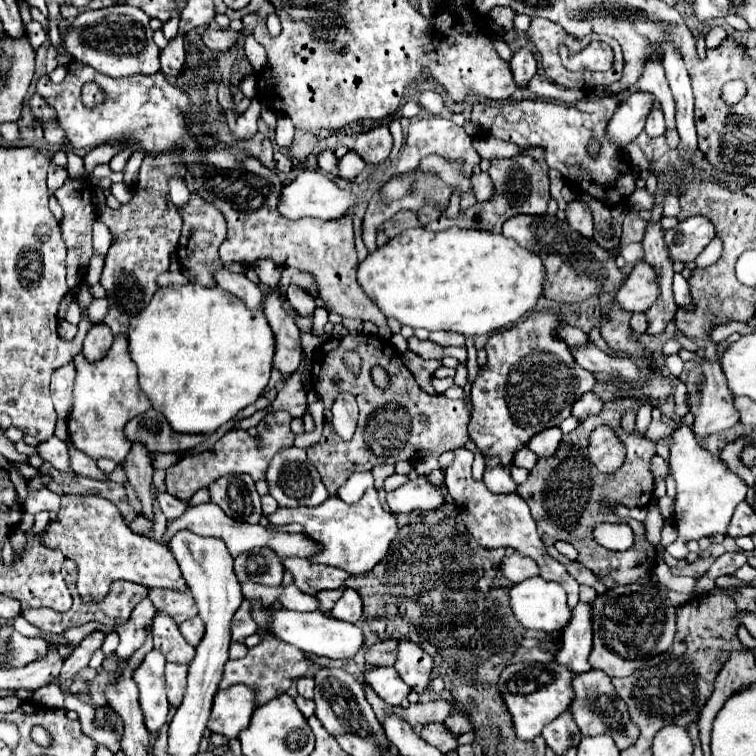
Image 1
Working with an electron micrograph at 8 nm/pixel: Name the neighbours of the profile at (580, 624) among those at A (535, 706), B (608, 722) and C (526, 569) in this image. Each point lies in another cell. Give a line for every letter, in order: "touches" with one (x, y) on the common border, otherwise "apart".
A: touches (566, 666)
B: touches (584, 672)
C: apart

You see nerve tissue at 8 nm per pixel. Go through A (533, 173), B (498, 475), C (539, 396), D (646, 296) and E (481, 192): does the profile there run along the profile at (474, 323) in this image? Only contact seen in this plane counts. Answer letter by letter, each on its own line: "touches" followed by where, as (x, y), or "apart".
A: touches (463, 227)
B: apart
C: touches (505, 328)
D: apart
E: apart

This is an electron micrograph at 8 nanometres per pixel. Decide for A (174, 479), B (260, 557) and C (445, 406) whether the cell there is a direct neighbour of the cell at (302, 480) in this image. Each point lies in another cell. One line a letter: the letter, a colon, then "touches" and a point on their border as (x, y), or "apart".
A: touches (273, 457)
B: apart
C: touches (318, 473)

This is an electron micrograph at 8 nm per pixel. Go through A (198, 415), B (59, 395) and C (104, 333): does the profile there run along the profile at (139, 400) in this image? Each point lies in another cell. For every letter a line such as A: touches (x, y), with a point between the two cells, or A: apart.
A: touches (137, 373)
B: touches (72, 389)
C: touches (99, 359)

